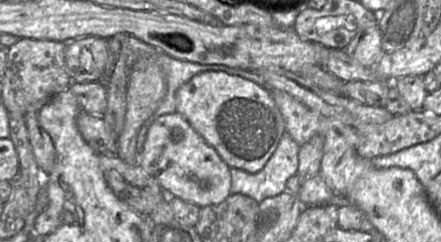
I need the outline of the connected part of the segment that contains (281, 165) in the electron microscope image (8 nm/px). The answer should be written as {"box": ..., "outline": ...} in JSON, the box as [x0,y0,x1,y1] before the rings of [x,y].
{"box":[230,131,299,203],"outline":[[[285,131],[275,152],[256,173],[230,168],[232,194],[243,194],[260,203],[286,191],[287,181],[297,174],[299,146]]]}

